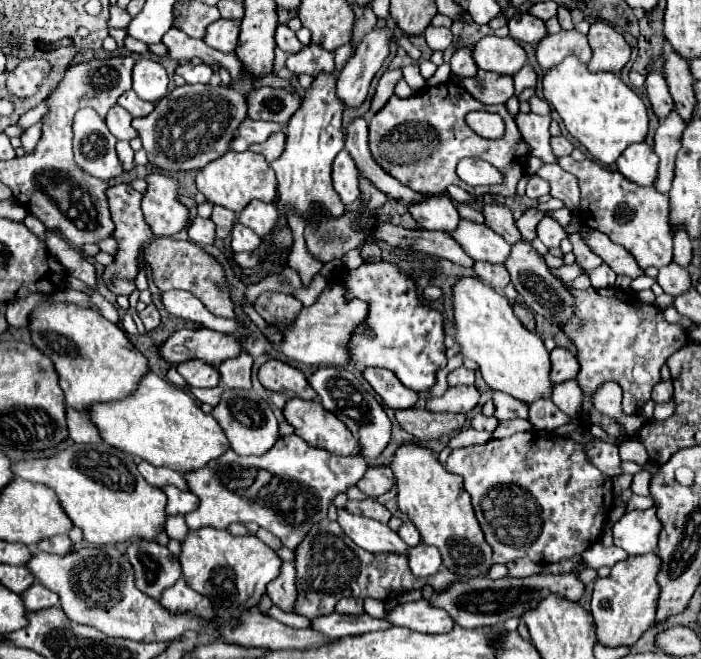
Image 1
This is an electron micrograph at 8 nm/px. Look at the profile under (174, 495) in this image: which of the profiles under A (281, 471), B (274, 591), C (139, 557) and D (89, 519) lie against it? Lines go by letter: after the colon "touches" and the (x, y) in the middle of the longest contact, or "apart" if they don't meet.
A: touches (197, 500)
B: apart
C: apart
D: touches (166, 501)

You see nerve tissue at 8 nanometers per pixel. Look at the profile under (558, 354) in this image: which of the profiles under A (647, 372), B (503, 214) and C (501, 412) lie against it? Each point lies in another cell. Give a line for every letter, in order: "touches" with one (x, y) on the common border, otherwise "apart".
A: touches (579, 367)
B: apart
C: apart

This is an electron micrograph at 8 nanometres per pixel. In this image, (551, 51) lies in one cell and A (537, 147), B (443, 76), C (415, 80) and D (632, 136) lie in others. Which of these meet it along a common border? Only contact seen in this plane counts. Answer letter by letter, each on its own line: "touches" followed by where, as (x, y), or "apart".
A: apart
B: apart
C: apart
D: touches (565, 58)

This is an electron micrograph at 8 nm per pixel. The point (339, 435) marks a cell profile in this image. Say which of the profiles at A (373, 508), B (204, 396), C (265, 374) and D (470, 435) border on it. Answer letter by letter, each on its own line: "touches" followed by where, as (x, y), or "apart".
A: apart
B: apart
C: touches (303, 398)
D: apart

